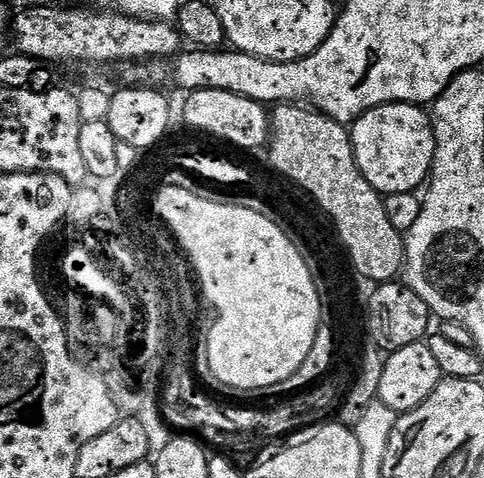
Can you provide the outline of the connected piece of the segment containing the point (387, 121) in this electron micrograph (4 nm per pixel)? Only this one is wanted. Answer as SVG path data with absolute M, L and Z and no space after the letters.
M383 104L372 108L354 121L350 135L358 170L362 170L366 182L370 182L376 192L389 196L425 187L432 174L436 139L431 115L421 105Z

